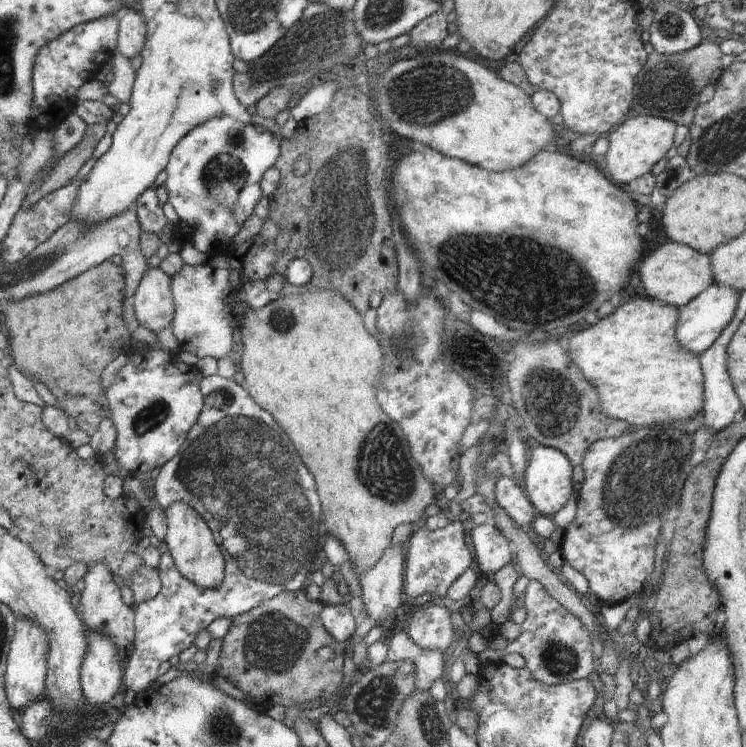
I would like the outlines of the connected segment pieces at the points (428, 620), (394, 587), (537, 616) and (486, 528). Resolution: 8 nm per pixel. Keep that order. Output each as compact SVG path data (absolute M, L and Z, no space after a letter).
M428 602L413 610L407 635L424 650L446 652L457 634L451 618L452 614L445 606Z
M390 546L372 566L360 572L361 597L364 610L376 626L406 603L403 592L405 546Z
M530 580L519 603L527 608L527 618L520 624L520 636L508 644L502 652L498 651L494 654L489 651L481 652L478 655L481 666L493 659L499 659L501 654L517 653L526 661L525 669L532 674L532 677L547 686L587 679L596 670L594 648L583 622L554 600L538 581Z
M494 524L468 526L468 537L478 568L489 576L506 566L506 563L514 562L509 540Z

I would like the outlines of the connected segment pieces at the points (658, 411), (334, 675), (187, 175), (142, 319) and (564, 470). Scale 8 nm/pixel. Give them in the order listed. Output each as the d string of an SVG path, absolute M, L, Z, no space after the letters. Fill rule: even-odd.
M644 296L626 304L618 302L608 318L570 336L566 349L595 386L604 414L636 428L662 422L680 426L702 412L704 373L699 356L683 349L675 337L678 319L679 307Z
M302 589L292 592L281 592L278 594L278 596L262 602L262 604L259 604L256 608L253 608L248 612L233 616L231 618L231 627L228 629L226 636L223 638L223 646L219 657L220 664L218 664L219 670L217 674L226 678L226 680L236 686L236 688L239 688L244 692L248 692L251 697L258 698L258 700L260 700L262 703L261 705L256 706L262 706L260 710L264 712L273 706L278 706L278 704L280 704L280 706L285 706L286 708L296 708L296 705L299 702L314 702L315 700L322 700L323 702L325 701L324 704L330 705L331 700L334 698L334 694L342 684L342 668L344 664L345 643L339 643L337 640L334 640L332 635L325 629L325 626L321 621L321 612L323 608L324 605L319 600L314 602L310 601L310 599L306 597L305 589ZM322 646L329 646L334 651L335 655L331 660L322 661L318 658L318 650L320 650Z
M229 114L216 115L209 121L204 121L180 139L172 149L165 168L166 190L179 220L186 222L194 230L190 243L196 250L211 257L220 254L222 248L230 244L234 235L244 226L243 222L252 216L254 207L262 198L260 183L263 174L275 166L280 149L280 138L273 131L257 132L252 123L244 124Z
M148 266L131 303L138 324L158 334L163 328L170 327L173 321L171 278L162 269Z
M540 445L532 450L530 460L523 472L523 485L528 492L528 500L535 506L538 514L552 518L568 502L573 493L572 463L558 449Z

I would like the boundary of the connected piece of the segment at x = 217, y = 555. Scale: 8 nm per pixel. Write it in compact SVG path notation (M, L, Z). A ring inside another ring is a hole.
M178 501L172 503L165 513L168 520L166 546L178 572L200 588L218 588L224 580L226 564L219 540L213 535L207 522L191 506Z

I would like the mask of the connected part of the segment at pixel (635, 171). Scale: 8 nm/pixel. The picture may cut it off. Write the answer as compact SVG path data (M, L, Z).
M630 114L619 124L614 132L609 132L610 146L605 154L605 174L620 187L651 172L651 167L662 160L673 147L674 131L677 124L672 119L652 115Z

